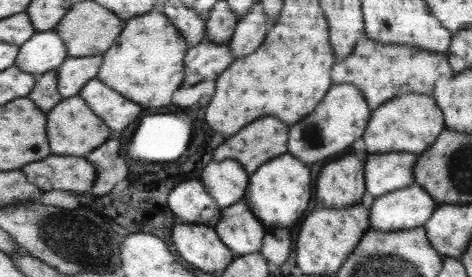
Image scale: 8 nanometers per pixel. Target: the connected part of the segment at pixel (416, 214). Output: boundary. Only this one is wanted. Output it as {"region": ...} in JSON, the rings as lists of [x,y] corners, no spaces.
{"region":[[[415,182],[410,187],[375,197],[369,204],[370,229],[382,232],[422,227],[437,206],[432,196]]]}

